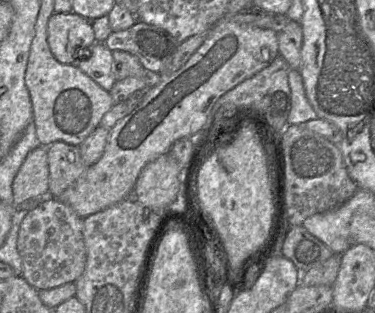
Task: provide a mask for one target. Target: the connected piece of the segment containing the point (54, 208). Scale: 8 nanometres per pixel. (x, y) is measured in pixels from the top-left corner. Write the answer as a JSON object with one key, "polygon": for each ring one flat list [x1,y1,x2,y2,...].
{"polygon":[[49,199,29,211,20,226,17,250,22,259,22,277,38,290,75,282,85,271,87,252,84,219,59,199]]}

